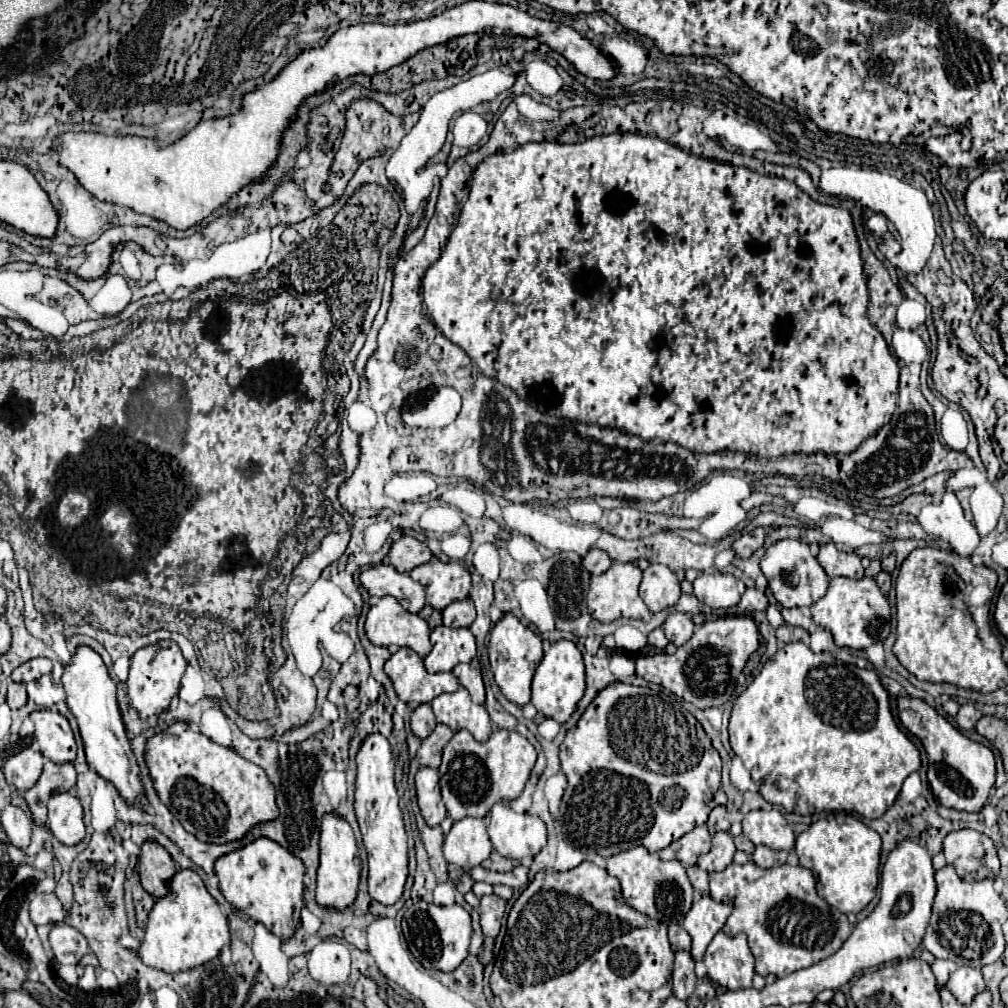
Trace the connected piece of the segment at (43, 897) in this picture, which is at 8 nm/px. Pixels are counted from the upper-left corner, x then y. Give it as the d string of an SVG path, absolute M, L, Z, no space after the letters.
M36 894L30 902L30 920L34 924L60 924L66 916L58 896L52 894Z

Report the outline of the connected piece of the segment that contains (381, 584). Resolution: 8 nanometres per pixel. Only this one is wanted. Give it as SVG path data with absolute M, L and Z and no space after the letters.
M376 564L360 574L362 586L368 590L370 596L382 598L382 596L394 596L408 612L420 612L424 606L424 586L420 582L414 582L406 572L398 572L390 564Z

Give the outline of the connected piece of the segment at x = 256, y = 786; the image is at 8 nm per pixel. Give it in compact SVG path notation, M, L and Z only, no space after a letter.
M176 722L150 738L146 762L160 800L180 820L184 830L202 842L234 842L244 838L254 826L280 816L276 790L266 772L234 750L194 732L186 722Z

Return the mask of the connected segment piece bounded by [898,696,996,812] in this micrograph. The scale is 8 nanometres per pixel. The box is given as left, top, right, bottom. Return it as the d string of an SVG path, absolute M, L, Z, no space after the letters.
M900 696L898 698L900 722L924 744L928 752L928 782L938 802L948 808L964 812L980 812L994 788L996 762L988 746L968 740L960 730L956 730L944 716L940 716L924 700Z

